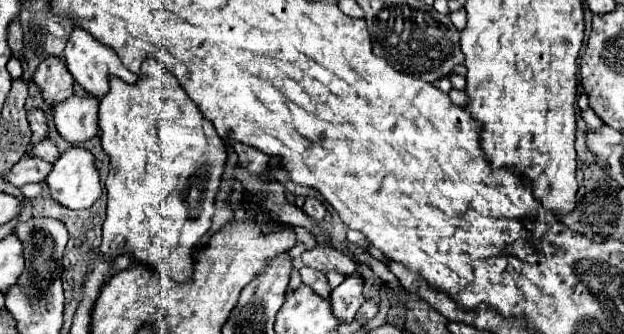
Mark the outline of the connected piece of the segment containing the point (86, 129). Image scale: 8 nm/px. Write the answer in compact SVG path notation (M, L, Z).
M86 94L82 98L70 96L70 100L54 108L52 122L56 132L70 144L82 144L98 132L98 98Z

